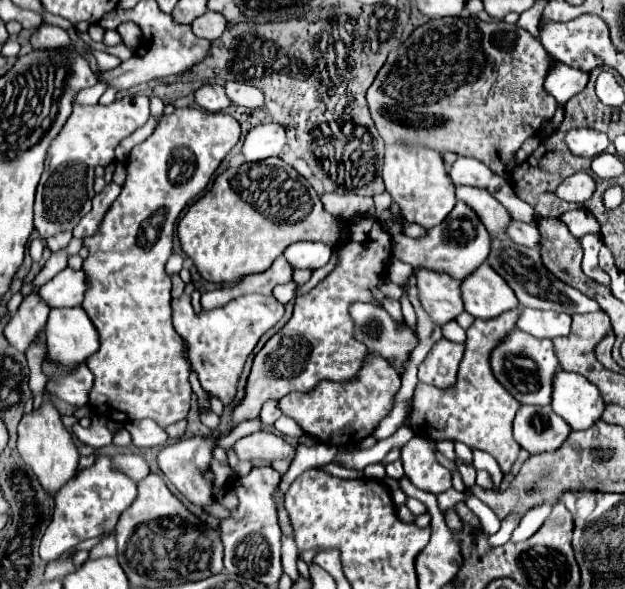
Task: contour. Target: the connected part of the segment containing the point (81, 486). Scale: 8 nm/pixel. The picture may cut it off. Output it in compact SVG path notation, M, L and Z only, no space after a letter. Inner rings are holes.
M98 457L92 467L78 471L78 477L66 483L54 499L54 517L40 541L40 557L48 563L56 561L62 553L76 547L84 539L98 537L100 533L112 533L120 513L136 499L136 483L126 475L112 471L110 457Z

